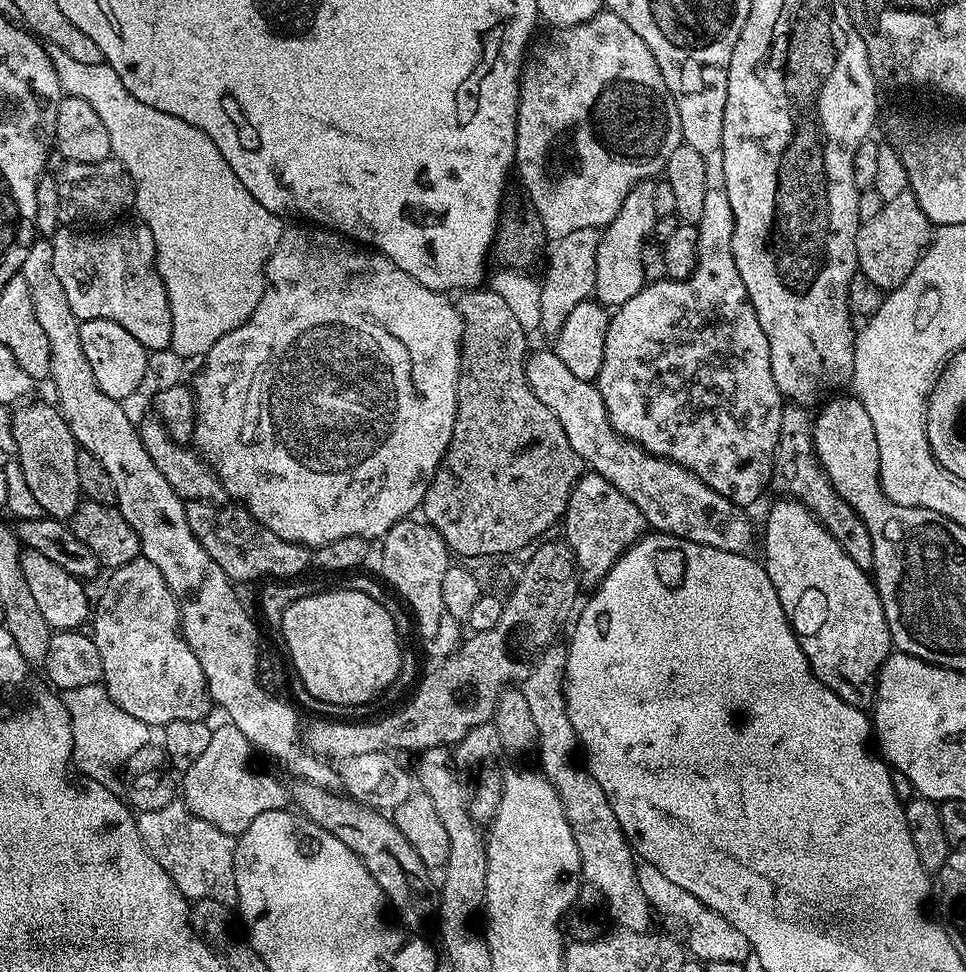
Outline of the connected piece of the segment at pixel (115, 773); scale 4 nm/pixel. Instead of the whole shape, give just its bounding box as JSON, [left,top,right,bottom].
[62,683,150,789]

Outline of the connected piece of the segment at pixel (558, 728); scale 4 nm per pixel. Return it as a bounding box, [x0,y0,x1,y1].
[522,646,654,932]

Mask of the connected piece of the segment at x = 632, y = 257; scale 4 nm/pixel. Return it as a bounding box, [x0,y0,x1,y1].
[594,179,657,310]

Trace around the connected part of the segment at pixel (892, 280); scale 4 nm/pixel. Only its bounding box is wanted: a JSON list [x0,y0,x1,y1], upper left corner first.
[856,190,933,290]

